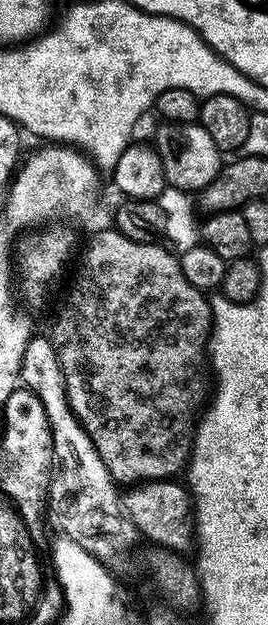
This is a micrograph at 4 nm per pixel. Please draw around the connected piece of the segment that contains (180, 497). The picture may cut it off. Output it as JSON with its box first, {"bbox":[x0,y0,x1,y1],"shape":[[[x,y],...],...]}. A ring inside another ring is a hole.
{"bbox":[120,479,194,555],"shape":[[[176,479],[141,481],[121,492],[120,505],[141,538],[149,537],[155,546],[184,555],[194,545],[194,510],[187,488],[178,482]]]}

